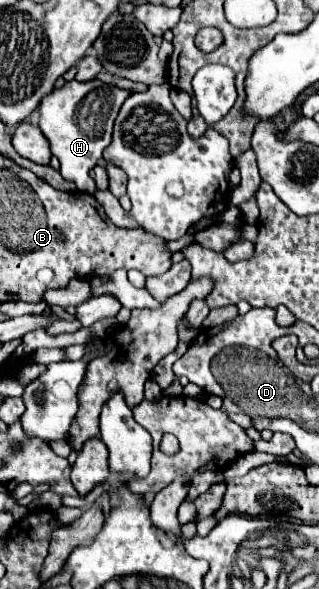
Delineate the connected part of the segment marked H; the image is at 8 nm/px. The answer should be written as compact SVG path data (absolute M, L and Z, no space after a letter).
M98 79L94 81L68 81L64 87L54 89L46 99L42 99L40 111L40 129L50 143L50 151L60 161L60 173L64 179L72 181L78 191L94 193L94 181L88 171L102 159L102 151L112 141L112 127L116 115L130 93L112 85L106 85Z

